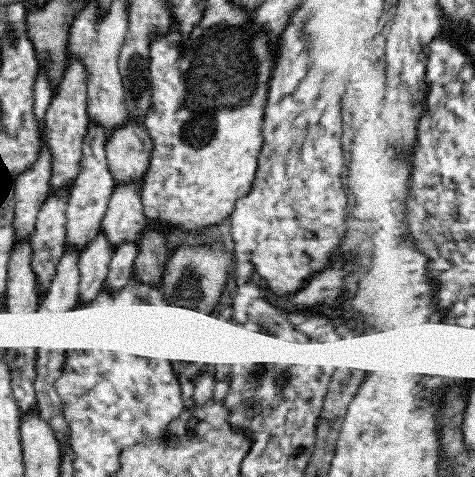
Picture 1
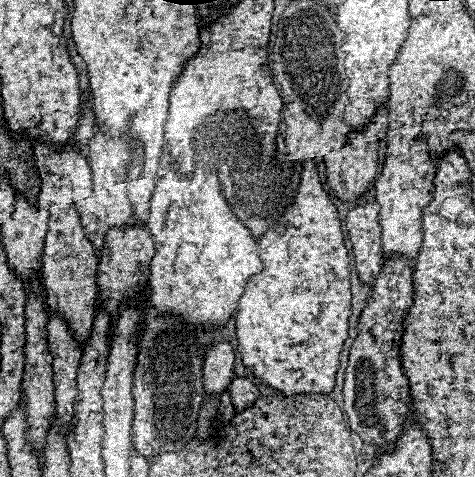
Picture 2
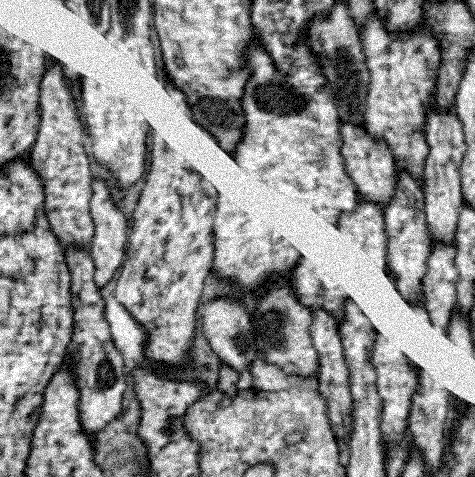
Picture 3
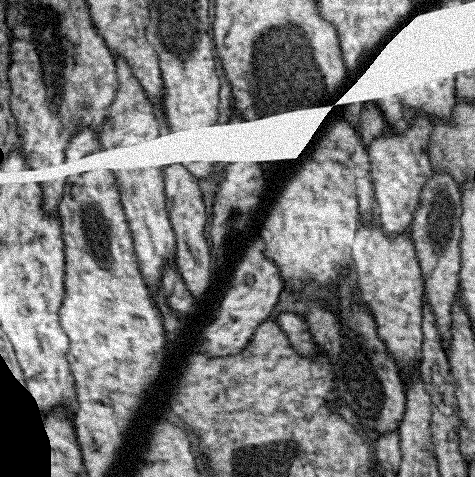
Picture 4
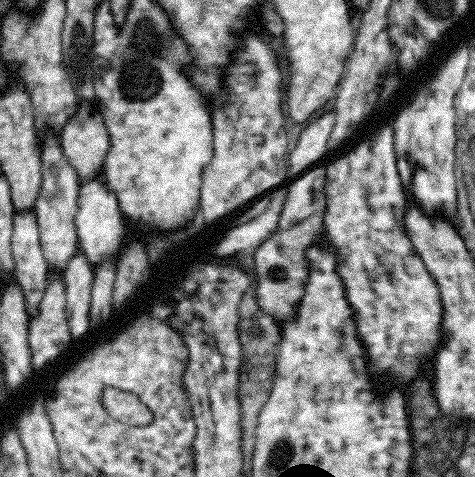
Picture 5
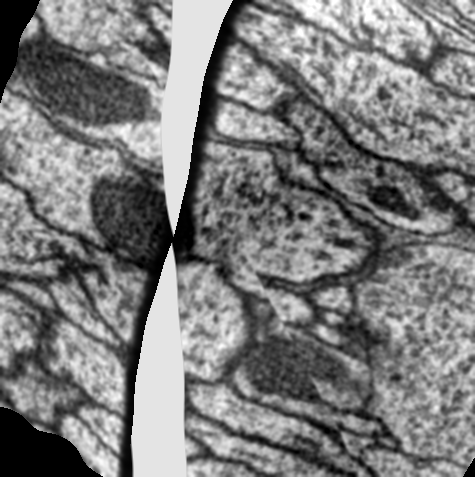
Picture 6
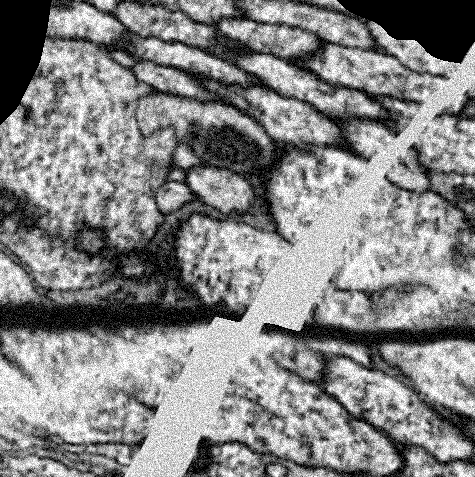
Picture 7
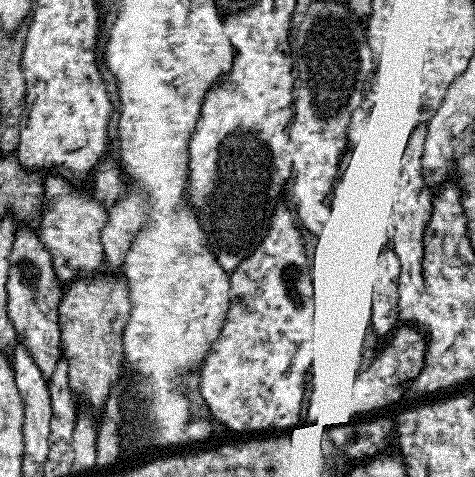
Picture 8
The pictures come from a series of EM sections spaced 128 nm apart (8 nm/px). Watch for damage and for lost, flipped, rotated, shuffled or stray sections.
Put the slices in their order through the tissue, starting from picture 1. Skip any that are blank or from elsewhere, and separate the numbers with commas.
1, 5, 3, 7, 6, 2, 8, 4

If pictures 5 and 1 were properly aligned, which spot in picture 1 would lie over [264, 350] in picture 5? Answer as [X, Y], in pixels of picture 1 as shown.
[336, 425]

